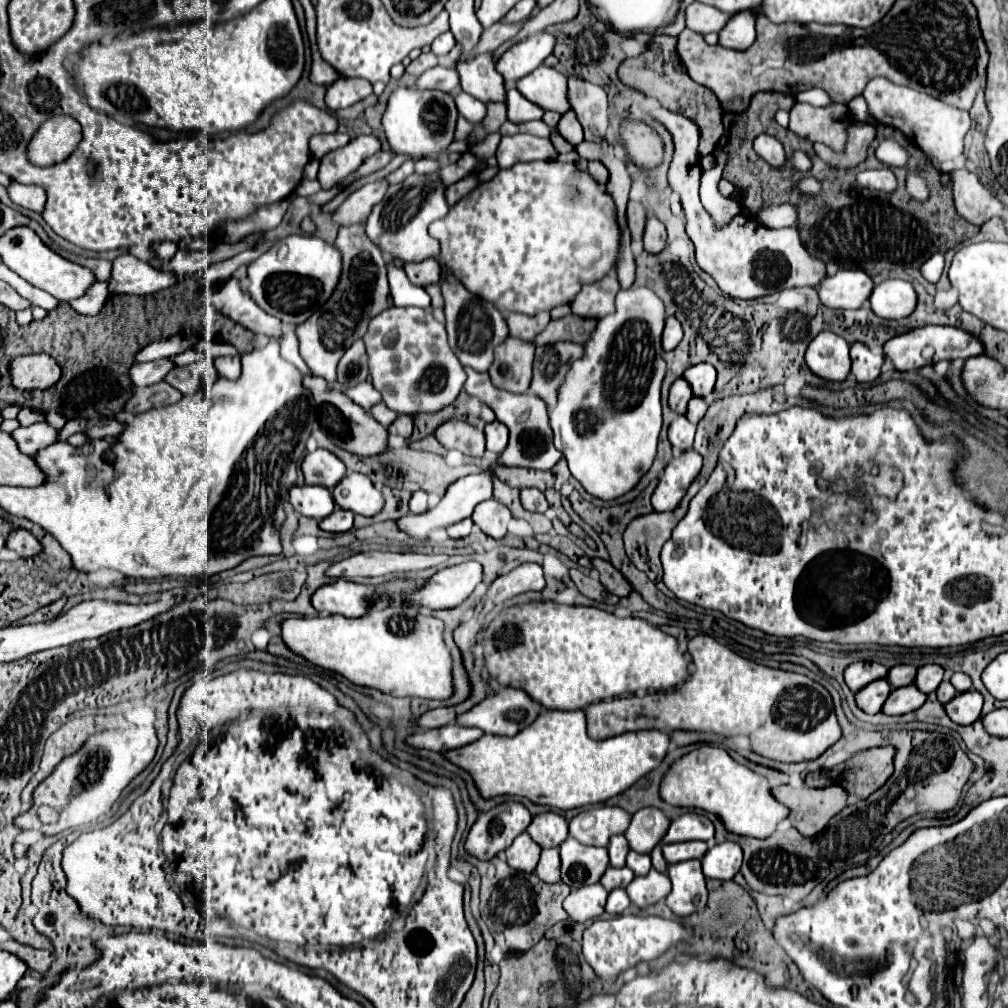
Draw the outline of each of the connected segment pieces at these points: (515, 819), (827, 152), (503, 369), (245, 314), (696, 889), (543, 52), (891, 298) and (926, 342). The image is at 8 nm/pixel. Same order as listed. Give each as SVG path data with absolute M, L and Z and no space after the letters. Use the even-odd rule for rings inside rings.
M500 804L494 810L478 816L464 842L464 850L470 856L486 862L498 852L506 850L514 842L514 838L528 828L530 820L532 816L522 804Z
M854 122L848 128L848 142L846 142L844 154L836 154L824 144L814 144L814 150L826 164L834 168L854 168L866 160L866 150L874 140L874 136L876 136L876 130L872 124Z
M508 336L494 350L494 364L488 370L492 384L514 394L524 394L532 380L532 358L534 344Z
M230 278L218 292L212 292L208 296L218 312L242 324L250 332L266 334L268 338L282 336L280 320L266 314L262 308L258 308L254 300L240 290L240 282L236 278Z
M686 860L668 866L668 876L672 880L672 892L666 896L666 906L680 918L704 910L708 890L706 878L702 874L700 860Z
M536 34L524 42L514 44L496 62L496 70L502 74L504 82L518 82L520 78L534 72L554 50L556 38L552 34Z
M884 280L874 286L870 304L876 316L886 320L900 320L914 312L916 292L906 280Z
M924 326L924 328L916 328L910 330L906 334L894 336L892 340L888 340L884 344L884 356L894 364L894 368L898 372L908 372L908 370L918 370L926 364L936 364L940 360L966 360L972 356L978 356L984 352L984 346L980 344L978 338L974 338L972 334L960 330L960 328L952 328L952 326ZM924 348L932 348L934 354L930 358L924 358Z

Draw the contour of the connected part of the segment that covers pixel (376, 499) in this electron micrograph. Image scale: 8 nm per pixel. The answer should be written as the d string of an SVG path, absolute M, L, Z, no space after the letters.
M358 472L344 476L344 480L340 480L332 490L332 496L340 508L362 516L374 516L384 506L380 490L376 490L374 484Z

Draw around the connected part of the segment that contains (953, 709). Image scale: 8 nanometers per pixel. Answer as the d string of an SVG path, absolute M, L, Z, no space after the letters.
M968 690L968 692L956 694L954 700L944 704L944 710L952 722L966 726L966 724L972 724L980 718L982 704L984 704L982 694L976 690Z

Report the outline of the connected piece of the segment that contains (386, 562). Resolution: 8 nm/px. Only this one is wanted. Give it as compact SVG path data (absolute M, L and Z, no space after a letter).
M358 552L350 558L334 562L324 572L328 578L356 578L356 576L386 576L394 572L416 572L430 566L444 564L444 554L416 554L416 552Z

